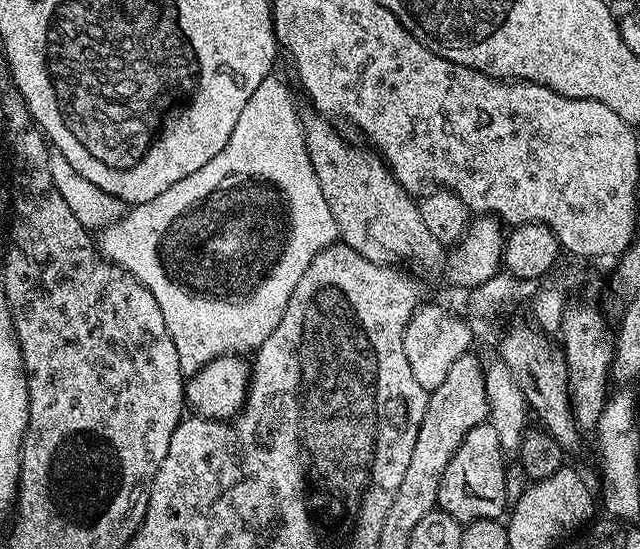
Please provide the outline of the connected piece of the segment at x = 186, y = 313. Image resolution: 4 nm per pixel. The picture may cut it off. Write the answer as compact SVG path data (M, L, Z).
M260 93L245 104L245 109L241 109L241 117L237 117L237 125L233 125L233 134L229 137L225 149L221 149L221 153L217 153L217 157L213 157L213 161L209 161L206 165L201 165L201 169L197 169L197 173L189 173L189 177L181 177L181 181L177 181L177 185L169 185L169 189L165 189L165 193L157 193L157 197L153 197L153 201L134 204L116 223L110 223L108 227L104 227L98 232L97 246L100 255L104 259L115 263L121 269L125 269L133 277L137 277L137 281L141 281L141 285L145 285L145 289L149 289L149 293L153 293L153 297L157 297L157 305L161 305L161 317L165 317L165 325L173 337L173 346L177 349L177 357L181 361L181 369L183 370L184 376L190 377L196 375L202 367L209 365L209 361L213 361L217 357L251 353L260 347L265 341L265 337L269 337L273 333L273 329L277 329L277 325L281 325L281 317L285 317L285 305L289 305L289 297L293 297L293 289L297 289L297 281L301 281L301 273L305 273L305 269L309 269L309 265L313 261L313 257L317 257L317 253L321 253L326 247L331 246L338 239L339 229L337 227L337 221L333 219L333 212L329 209L329 201L325 201L325 193L321 193L321 181L317 181L317 173L313 171L313 161L309 161L309 153L305 145L303 125L300 116L295 116L287 108L287 99L285 96Z

